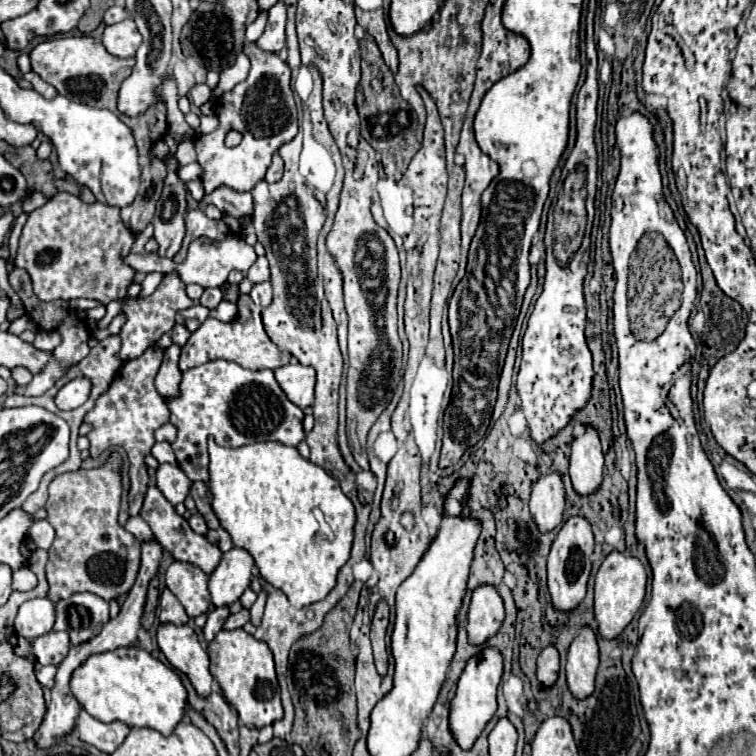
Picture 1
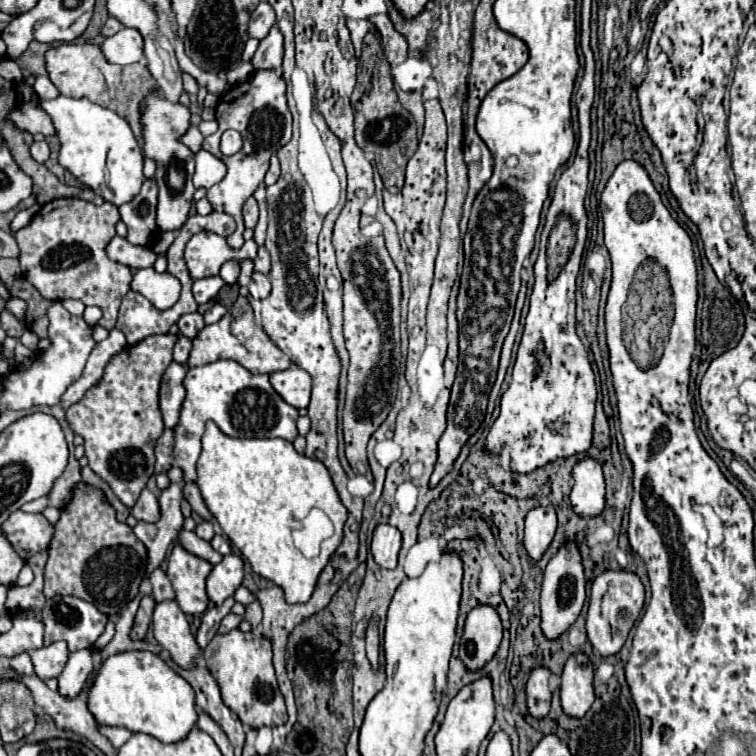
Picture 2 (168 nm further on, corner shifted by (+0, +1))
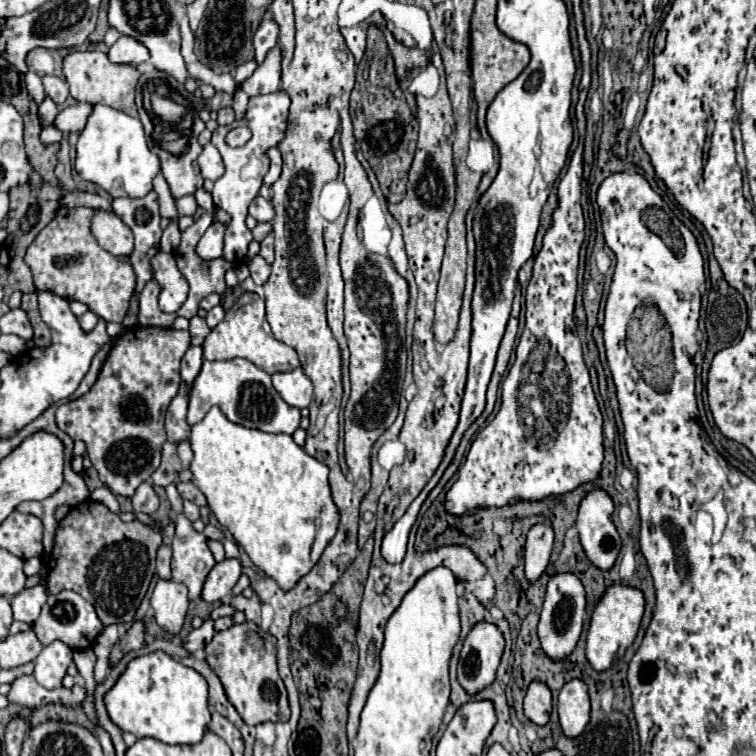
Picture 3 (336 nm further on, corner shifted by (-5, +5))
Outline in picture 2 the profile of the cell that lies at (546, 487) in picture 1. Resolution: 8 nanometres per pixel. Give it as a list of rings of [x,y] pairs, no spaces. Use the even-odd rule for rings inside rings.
[[[539,506],[525,518],[523,544],[533,562],[537,562],[549,548],[557,530],[557,516],[553,506]]]

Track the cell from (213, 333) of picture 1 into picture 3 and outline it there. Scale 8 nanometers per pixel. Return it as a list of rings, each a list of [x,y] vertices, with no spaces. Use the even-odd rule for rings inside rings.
[[[246,292],[232,310],[226,312],[226,318],[212,328],[212,332],[206,336],[202,350],[204,350],[204,358],[206,360],[232,360],[236,356],[250,360],[252,364],[256,364],[260,370],[268,372],[268,374],[276,374],[276,372],[288,372],[300,366],[298,362],[298,354],[286,346],[284,342],[276,340],[272,334],[266,334],[264,328],[264,300],[252,292]]]

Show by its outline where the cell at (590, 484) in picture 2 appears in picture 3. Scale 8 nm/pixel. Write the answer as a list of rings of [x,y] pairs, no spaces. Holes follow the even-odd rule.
[[[592,488],[580,502],[576,528],[590,562],[602,570],[612,568],[620,552],[620,536],[612,522],[614,502],[602,488]]]

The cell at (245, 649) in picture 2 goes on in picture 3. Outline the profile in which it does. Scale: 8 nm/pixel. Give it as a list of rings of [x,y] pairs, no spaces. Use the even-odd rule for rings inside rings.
[[[244,622],[234,624],[228,630],[218,632],[212,642],[206,646],[206,660],[210,668],[218,674],[224,684],[226,696],[232,706],[238,710],[246,724],[262,724],[262,722],[288,722],[290,720],[290,706],[282,678],[276,670],[276,646],[274,636],[262,632],[256,624]],[[254,632],[262,638],[262,648],[254,648],[248,644],[248,634]]]

